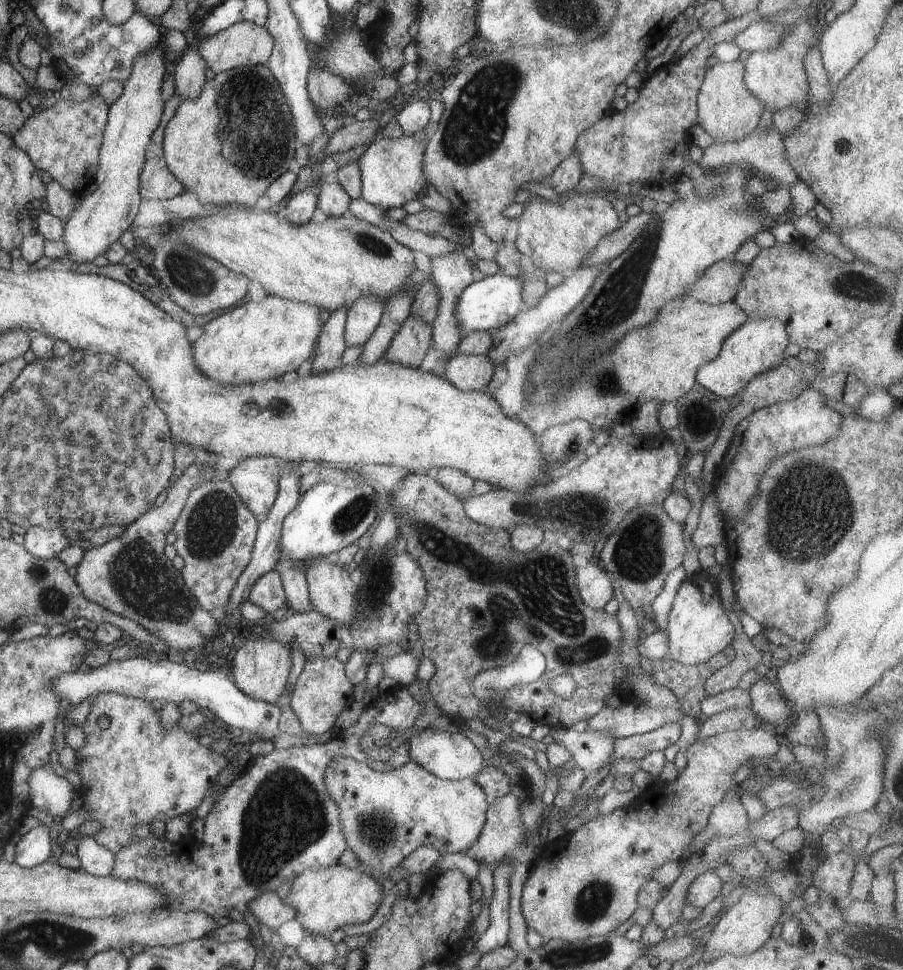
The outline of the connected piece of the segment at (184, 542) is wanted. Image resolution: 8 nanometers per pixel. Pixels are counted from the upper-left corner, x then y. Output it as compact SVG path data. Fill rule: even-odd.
M227 479L201 483L188 494L171 530L172 545L184 562L180 570L184 585L205 612L219 613L226 605L230 590L251 558L258 521Z

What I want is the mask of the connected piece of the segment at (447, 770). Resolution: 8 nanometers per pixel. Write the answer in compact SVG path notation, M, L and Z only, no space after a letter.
M425 727L409 740L408 756L410 760L440 779L456 781L470 778L486 764L486 751L480 751L461 731L446 733Z

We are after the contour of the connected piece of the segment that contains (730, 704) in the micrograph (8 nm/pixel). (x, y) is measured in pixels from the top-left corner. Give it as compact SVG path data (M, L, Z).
M733 687L731 690L709 695L700 701L700 716L697 724L707 717L725 709L744 708L750 706L750 694L748 689Z

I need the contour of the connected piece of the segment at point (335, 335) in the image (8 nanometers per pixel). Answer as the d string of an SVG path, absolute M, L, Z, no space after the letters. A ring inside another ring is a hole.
M346 310L333 311L320 328L315 357L311 362L311 373L322 373L341 366L341 353L347 347L343 336Z

